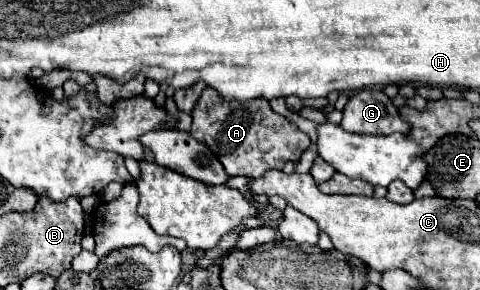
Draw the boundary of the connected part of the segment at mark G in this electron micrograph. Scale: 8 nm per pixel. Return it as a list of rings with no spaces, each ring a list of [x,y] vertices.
[[[360,90],[356,92],[346,108],[344,108],[342,128],[356,134],[408,134],[410,124],[400,120],[398,108],[392,104],[392,100],[380,90]]]

